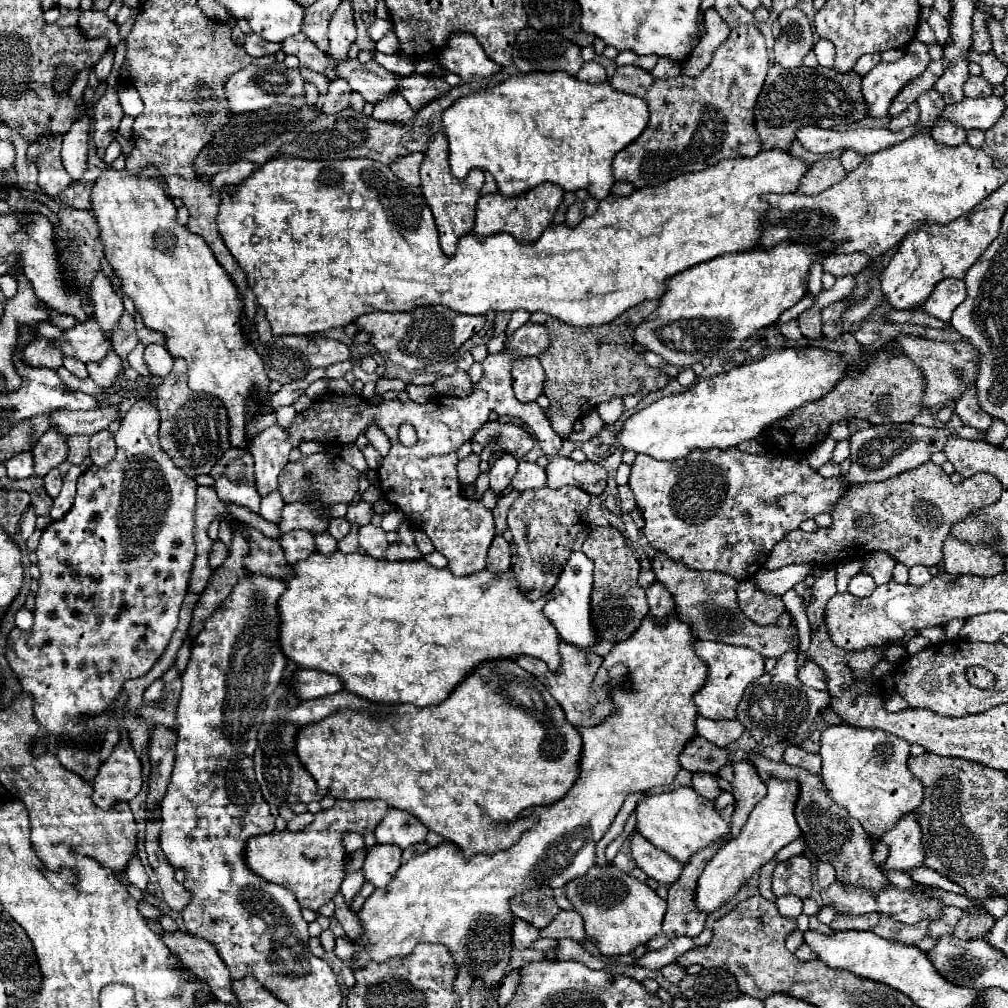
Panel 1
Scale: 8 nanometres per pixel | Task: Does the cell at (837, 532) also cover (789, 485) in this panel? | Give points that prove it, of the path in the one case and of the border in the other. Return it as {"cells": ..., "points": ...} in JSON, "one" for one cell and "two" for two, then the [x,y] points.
{"cells":"two","points":[[829,513],[834,508],[834,505],[837,504],[837,500],[843,494],[845,494],[848,486]]}

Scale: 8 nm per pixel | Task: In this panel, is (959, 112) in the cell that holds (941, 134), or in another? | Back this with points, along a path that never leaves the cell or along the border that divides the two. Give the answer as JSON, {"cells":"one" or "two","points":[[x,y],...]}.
{"cells":"two","points":[[932,126],[938,126],[944,124],[945,122],[952,122],[953,124],[956,124],[957,126],[962,126],[965,130],[967,130]]}

